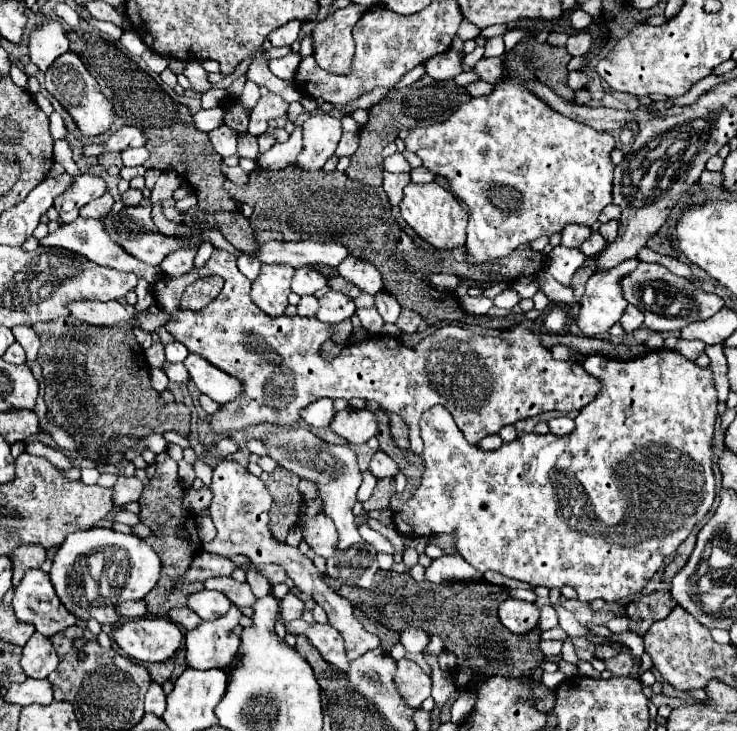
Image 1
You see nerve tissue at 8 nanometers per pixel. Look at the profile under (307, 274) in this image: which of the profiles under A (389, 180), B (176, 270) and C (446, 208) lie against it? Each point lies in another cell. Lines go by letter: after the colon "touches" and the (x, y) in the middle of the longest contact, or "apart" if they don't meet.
A: apart
B: apart
C: apart

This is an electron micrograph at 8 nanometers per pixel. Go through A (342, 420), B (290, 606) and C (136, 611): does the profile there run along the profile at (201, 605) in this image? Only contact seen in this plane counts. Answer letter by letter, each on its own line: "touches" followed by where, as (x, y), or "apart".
A: apart
B: apart
C: apart

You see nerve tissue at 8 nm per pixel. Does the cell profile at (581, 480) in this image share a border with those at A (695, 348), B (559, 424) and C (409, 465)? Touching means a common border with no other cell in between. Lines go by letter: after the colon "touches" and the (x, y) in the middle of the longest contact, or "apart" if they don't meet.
A: touches (684, 355)
B: touches (565, 434)
C: touches (418, 485)

